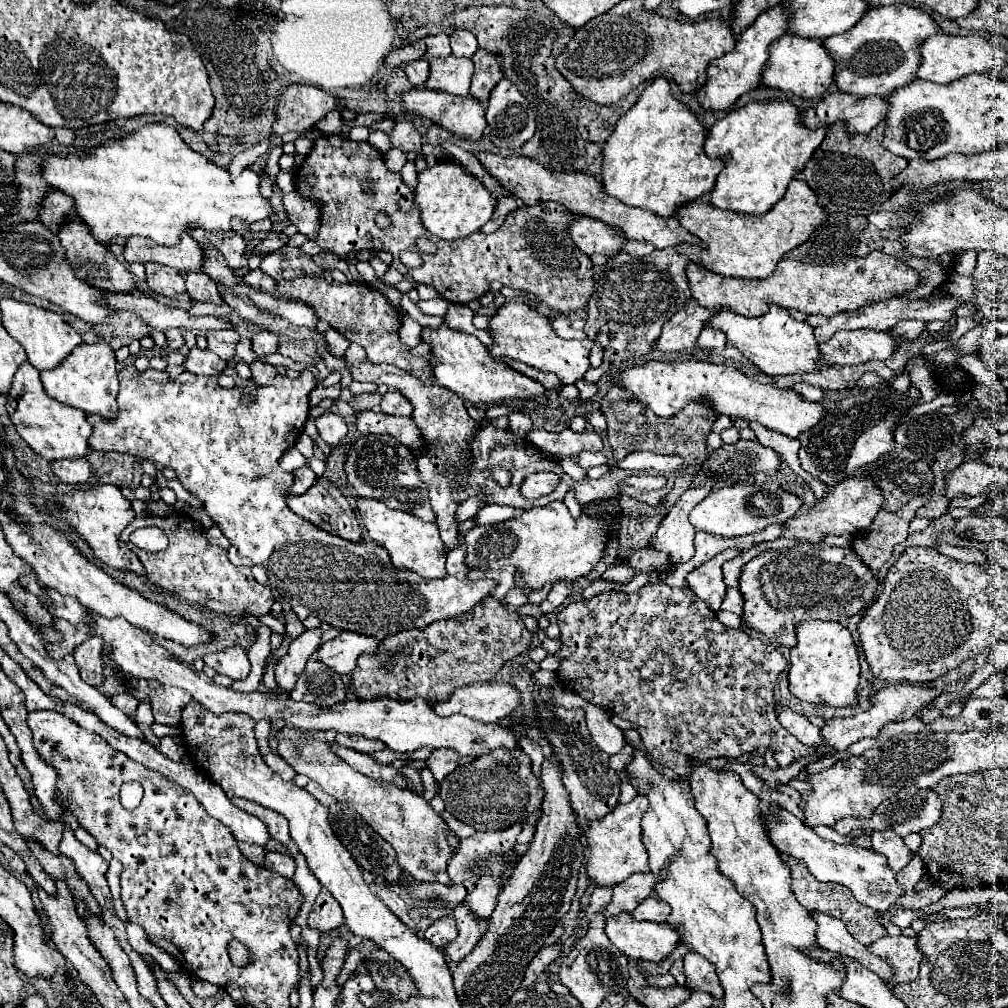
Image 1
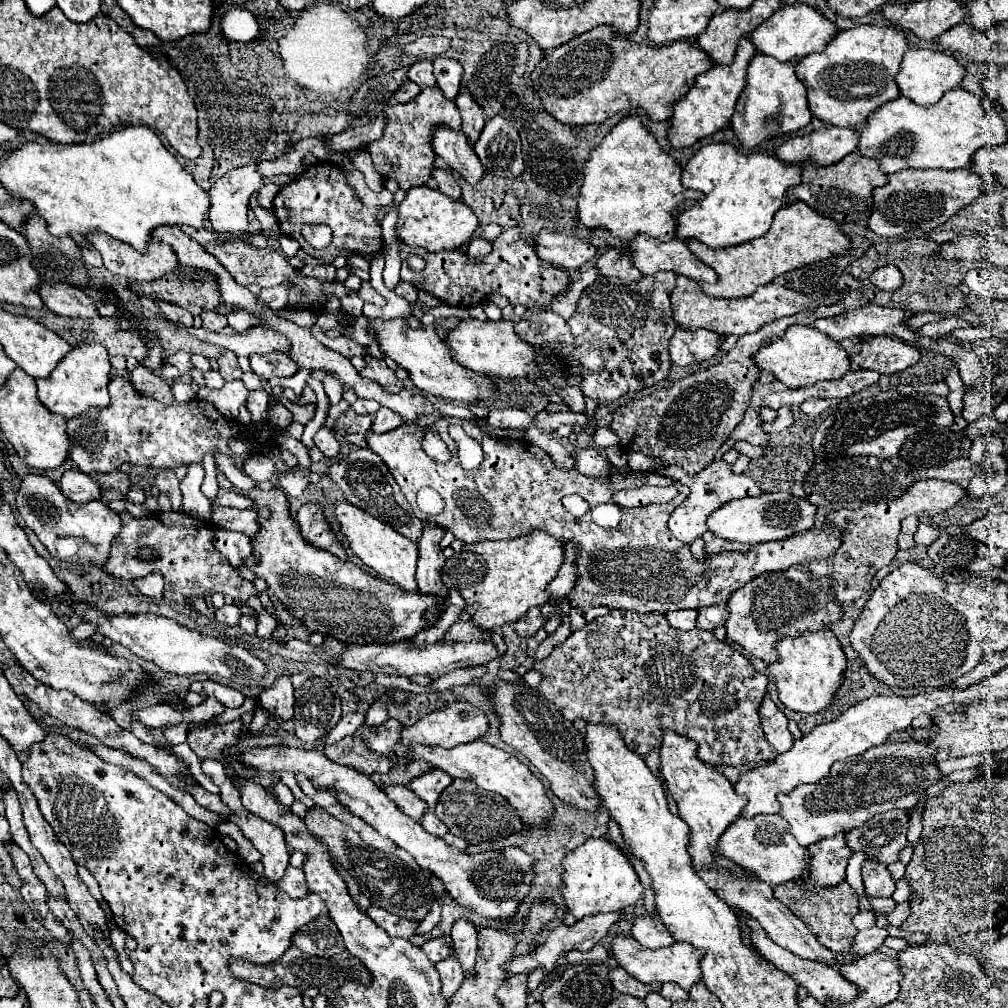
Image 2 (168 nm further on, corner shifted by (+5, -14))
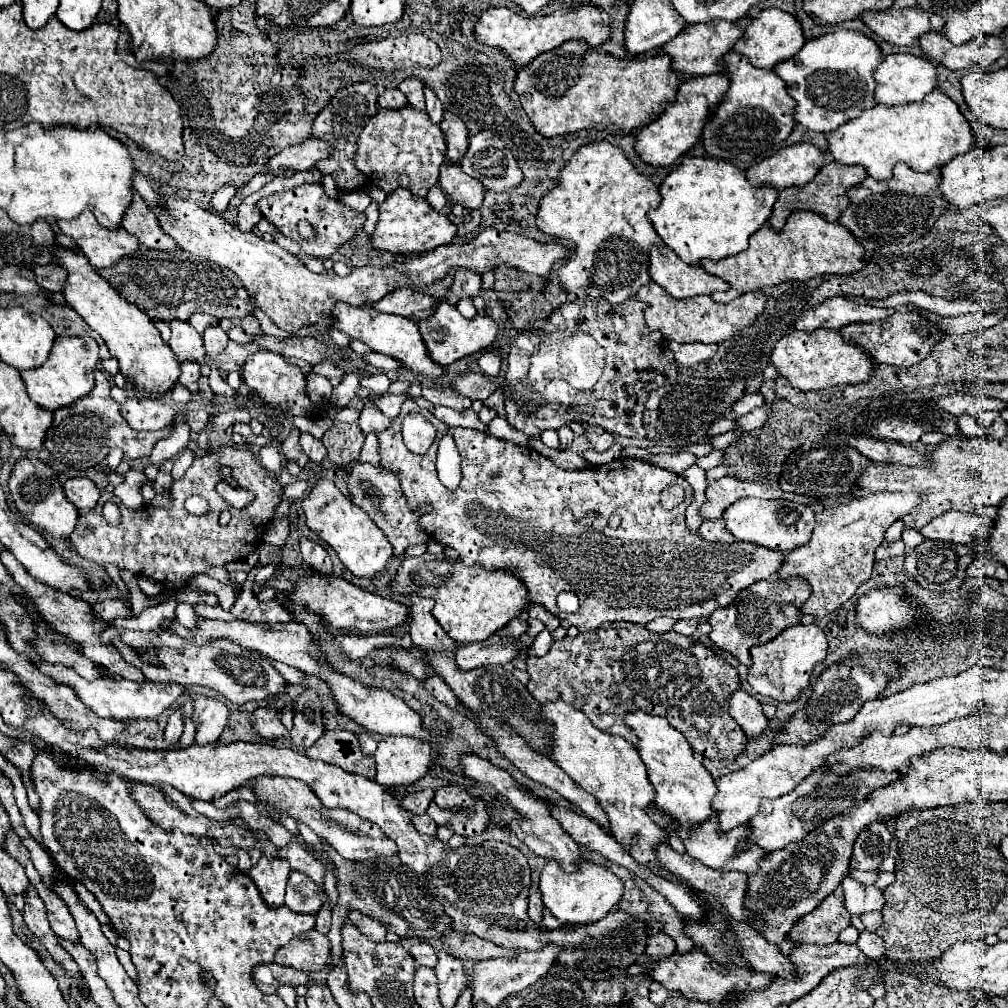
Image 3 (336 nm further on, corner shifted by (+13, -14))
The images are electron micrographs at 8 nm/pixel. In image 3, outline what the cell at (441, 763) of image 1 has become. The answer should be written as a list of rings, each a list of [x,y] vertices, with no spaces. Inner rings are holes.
[[[425,789],[425,791],[419,791],[419,793],[407,793],[403,799],[401,799],[401,807],[407,809],[409,813],[415,813],[415,815],[423,815],[433,799],[435,791],[433,789]]]

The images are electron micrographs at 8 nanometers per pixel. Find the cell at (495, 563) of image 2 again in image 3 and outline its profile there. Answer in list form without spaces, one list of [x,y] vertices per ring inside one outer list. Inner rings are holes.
[[[423,553],[421,557],[405,559],[389,583],[389,589],[397,595],[415,593],[433,599],[433,617],[457,643],[489,639],[527,605],[527,589],[509,571],[483,571],[479,565],[467,567],[461,561],[451,561],[443,553]]]

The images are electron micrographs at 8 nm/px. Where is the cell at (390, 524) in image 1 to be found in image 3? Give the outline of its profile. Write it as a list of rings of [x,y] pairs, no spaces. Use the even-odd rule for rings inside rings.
[[[321,479],[315,483],[311,493],[303,499],[303,513],[307,527],[319,535],[341,559],[341,563],[357,577],[373,577],[379,573],[393,555],[393,547],[387,537],[379,531],[379,527],[371,521],[371,517],[357,507],[347,495],[343,495],[335,483]]]

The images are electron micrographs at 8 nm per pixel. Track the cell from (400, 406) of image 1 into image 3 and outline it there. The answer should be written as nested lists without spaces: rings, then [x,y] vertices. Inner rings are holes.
[[[365,405],[359,417],[359,427],[363,431],[363,435],[367,433],[381,433],[391,425],[391,419],[387,419],[377,407],[373,405]]]

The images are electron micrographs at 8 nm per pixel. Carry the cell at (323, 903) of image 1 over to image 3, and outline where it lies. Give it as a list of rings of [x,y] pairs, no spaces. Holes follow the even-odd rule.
[[[311,929],[305,935],[293,939],[287,947],[281,947],[275,955],[277,965],[287,965],[299,971],[323,971],[329,961],[329,939],[319,931]]]

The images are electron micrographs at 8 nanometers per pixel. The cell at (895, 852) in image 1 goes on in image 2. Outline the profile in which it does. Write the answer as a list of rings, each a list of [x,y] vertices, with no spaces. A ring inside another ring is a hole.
[[[867,859],[863,865],[863,885],[869,897],[891,897],[895,891],[895,879],[883,863],[873,863]]]

